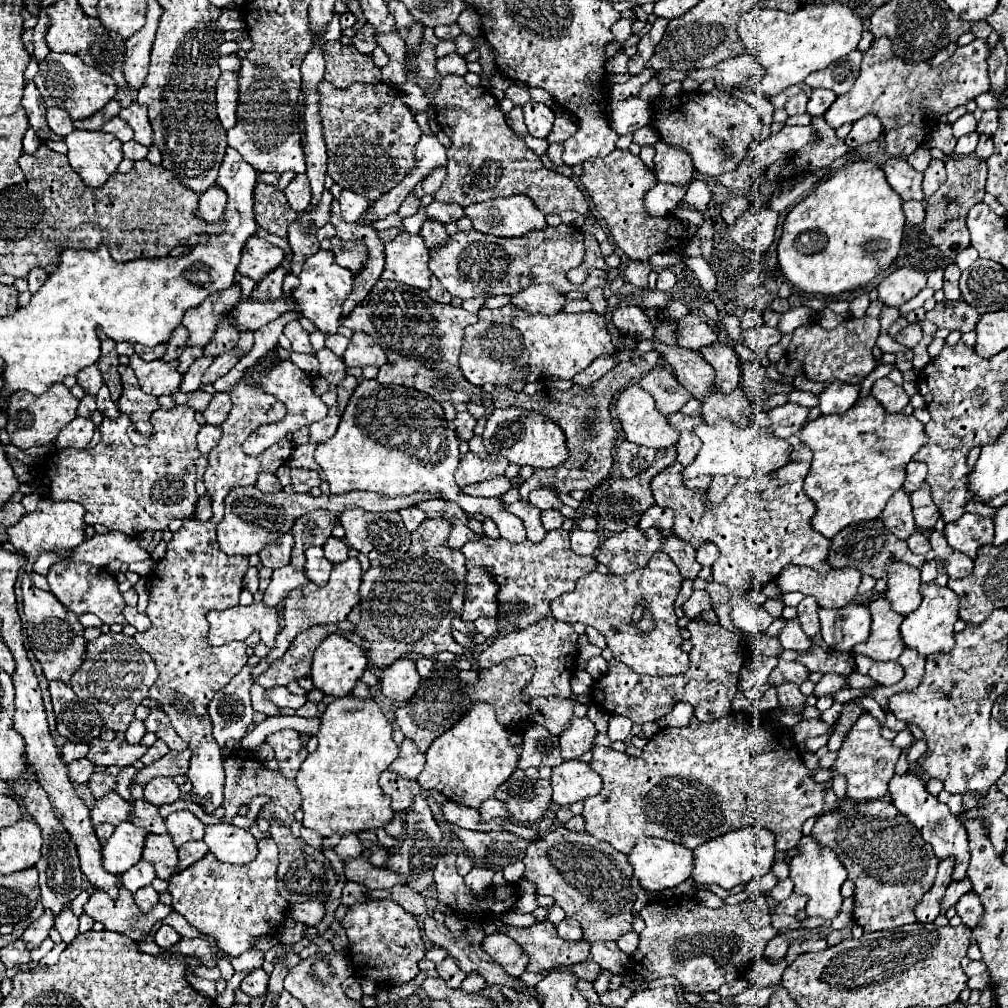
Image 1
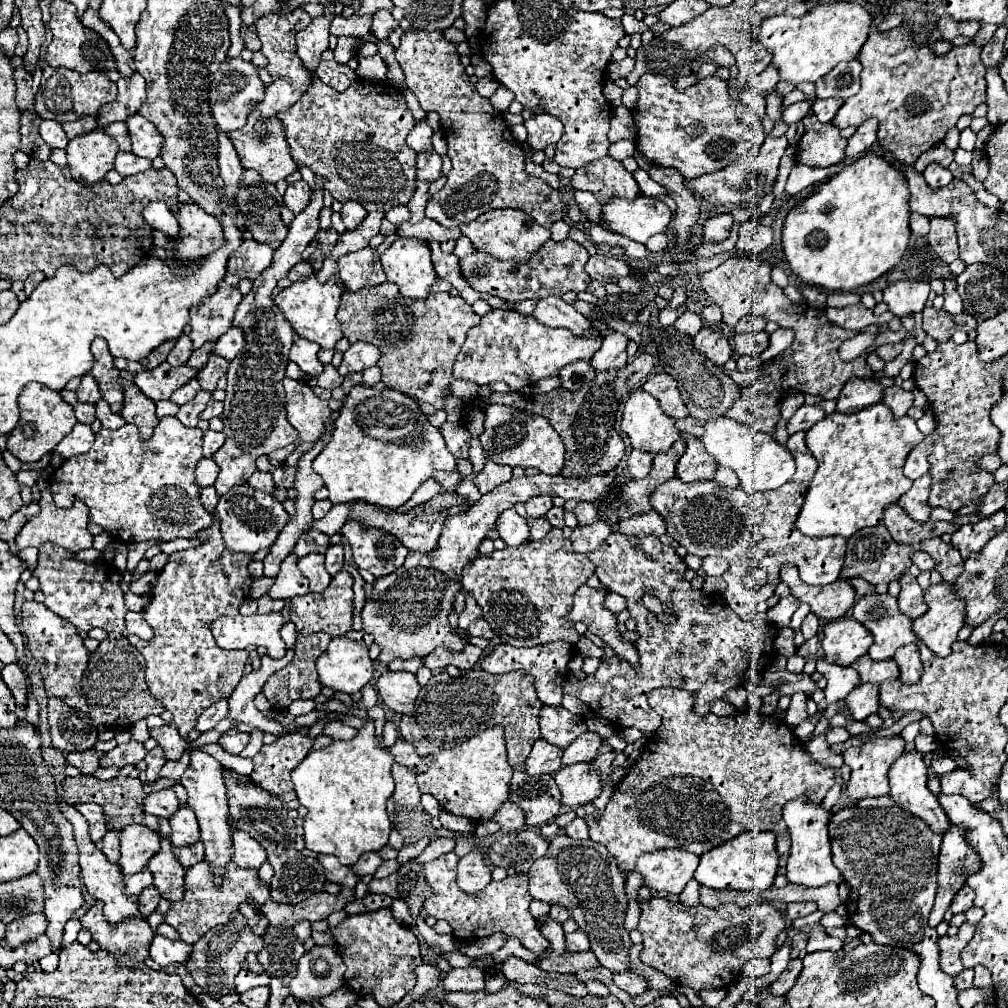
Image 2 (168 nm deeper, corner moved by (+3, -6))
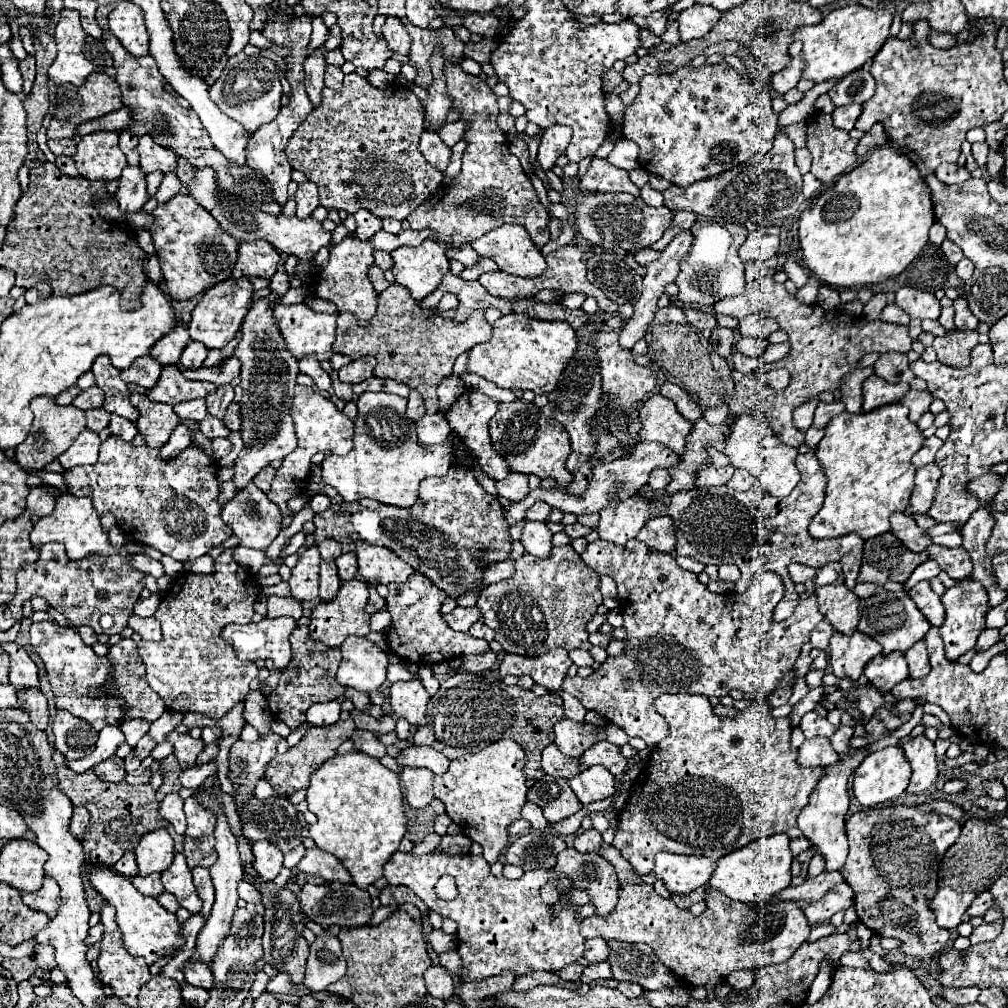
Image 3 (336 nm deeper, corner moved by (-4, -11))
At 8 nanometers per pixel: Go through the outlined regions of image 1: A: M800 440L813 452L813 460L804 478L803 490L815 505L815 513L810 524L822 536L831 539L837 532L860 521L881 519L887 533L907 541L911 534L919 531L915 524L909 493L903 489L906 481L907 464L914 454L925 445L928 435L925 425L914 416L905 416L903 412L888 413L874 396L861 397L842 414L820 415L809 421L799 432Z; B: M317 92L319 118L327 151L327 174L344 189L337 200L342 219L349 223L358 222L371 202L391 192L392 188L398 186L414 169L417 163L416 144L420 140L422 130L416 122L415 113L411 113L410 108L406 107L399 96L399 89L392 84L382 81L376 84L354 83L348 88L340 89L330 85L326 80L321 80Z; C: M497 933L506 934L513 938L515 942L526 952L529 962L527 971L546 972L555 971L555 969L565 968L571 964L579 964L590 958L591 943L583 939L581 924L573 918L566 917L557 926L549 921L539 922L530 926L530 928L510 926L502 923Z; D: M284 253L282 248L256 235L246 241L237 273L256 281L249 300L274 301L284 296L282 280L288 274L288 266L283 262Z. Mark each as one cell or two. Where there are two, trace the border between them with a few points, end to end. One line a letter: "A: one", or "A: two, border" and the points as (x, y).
A: two, border (902, 488), (900, 487), (887, 500), (879, 518)
B: two, border (344, 190), (349, 189), (363, 195), (370, 202)
C: two, border (556, 926), (556, 932), (564, 939), (582, 939)
D: two, border (282, 262), (269, 272), (256, 282)

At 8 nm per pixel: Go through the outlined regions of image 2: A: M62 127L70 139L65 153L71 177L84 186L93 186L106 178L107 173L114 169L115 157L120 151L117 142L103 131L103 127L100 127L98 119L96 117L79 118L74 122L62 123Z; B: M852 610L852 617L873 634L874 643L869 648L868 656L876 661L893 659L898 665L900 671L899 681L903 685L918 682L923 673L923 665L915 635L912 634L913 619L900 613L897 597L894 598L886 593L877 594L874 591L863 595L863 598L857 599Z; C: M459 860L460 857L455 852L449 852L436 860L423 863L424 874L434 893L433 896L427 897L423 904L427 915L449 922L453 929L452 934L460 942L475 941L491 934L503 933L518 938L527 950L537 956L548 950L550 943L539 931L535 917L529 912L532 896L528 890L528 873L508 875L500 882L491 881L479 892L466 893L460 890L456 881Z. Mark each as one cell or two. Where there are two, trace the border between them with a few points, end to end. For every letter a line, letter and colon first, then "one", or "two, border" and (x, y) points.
A: two, border (99, 127), (97, 126), (87, 133), (76, 135), (70, 139)
B: two, border (915, 643), (913, 642), (898, 648), (892, 655), (892, 658)
C: one

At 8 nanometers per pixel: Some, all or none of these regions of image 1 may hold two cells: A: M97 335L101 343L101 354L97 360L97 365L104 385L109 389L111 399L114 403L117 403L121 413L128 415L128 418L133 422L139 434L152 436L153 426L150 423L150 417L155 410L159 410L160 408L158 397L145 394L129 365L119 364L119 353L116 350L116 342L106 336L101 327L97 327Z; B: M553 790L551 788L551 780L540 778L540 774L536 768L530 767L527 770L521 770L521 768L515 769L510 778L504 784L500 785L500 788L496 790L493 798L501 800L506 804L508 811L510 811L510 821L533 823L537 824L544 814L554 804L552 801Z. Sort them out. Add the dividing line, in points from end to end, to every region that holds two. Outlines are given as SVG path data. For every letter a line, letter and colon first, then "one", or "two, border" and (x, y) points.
A: two, border (119, 364), (117, 372), (120, 380), (120, 395), (117, 402)
B: one

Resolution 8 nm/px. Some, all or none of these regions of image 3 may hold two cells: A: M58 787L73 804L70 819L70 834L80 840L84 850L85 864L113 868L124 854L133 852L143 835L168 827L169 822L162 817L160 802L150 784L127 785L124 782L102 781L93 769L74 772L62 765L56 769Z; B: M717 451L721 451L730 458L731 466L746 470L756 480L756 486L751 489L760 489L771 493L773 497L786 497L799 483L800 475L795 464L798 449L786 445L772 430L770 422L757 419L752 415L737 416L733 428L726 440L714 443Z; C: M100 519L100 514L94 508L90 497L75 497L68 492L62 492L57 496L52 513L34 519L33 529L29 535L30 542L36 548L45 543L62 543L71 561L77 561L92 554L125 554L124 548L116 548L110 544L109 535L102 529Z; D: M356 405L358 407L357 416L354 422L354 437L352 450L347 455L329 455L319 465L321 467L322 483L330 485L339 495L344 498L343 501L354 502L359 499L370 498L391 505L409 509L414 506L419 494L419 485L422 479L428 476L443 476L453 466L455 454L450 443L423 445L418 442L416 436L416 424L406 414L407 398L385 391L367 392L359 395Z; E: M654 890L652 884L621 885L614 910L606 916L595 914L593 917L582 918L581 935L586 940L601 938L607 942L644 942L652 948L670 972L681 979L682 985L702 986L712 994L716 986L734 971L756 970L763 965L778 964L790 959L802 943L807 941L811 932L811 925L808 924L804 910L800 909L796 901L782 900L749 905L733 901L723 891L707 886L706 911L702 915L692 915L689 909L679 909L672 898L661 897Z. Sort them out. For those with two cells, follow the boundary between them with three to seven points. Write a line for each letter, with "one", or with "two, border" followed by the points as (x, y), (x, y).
A: two, border (73, 806), (81, 805), (89, 814), (86, 828), (80, 840)
B: one
C: one
D: one
E: one

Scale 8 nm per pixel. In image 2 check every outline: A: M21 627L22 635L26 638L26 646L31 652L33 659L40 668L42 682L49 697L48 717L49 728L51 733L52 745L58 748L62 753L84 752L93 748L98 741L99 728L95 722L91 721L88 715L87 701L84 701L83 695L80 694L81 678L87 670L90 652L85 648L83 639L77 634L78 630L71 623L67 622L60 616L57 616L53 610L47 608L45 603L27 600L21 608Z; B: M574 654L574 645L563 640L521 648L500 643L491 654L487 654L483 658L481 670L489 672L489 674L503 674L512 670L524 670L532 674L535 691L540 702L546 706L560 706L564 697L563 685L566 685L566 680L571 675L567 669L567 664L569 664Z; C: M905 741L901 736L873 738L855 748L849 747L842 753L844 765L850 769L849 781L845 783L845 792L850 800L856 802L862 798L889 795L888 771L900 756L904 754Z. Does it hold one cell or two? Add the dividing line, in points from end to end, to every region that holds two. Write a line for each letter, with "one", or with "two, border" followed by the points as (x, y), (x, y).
A: two, border (49, 697), (51, 695), (60, 697), (72, 707), (87, 713)
B: one
C: one

